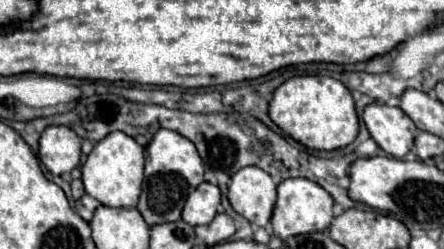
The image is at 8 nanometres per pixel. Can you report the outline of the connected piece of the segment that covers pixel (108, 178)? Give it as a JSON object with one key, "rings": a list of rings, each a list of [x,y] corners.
{"rings":[[[119,131],[109,133],[103,141],[95,145],[95,149],[89,153],[81,169],[85,191],[107,207],[133,209],[137,207],[137,199],[141,193],[143,165],[145,165],[145,149],[133,137]]]}

